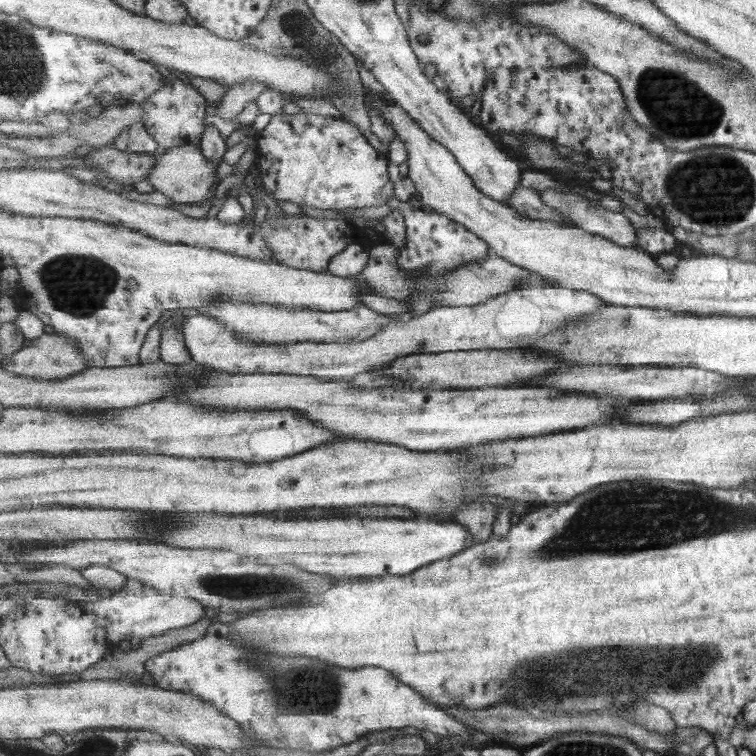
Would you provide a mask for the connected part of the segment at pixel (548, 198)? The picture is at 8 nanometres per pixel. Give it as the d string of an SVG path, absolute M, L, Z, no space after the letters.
M553 188L540 192L545 204L571 218L572 225L591 234L604 236L621 246L639 247L638 229L621 213L601 207L595 200L578 194L557 192Z

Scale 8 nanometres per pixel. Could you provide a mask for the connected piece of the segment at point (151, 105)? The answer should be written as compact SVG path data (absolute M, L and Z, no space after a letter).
M165 79L165 83L166 86L160 88L151 99L139 104L143 124L158 141L160 150L186 144L199 145L206 125L203 120L209 112L205 96L195 86L190 87L178 79Z

